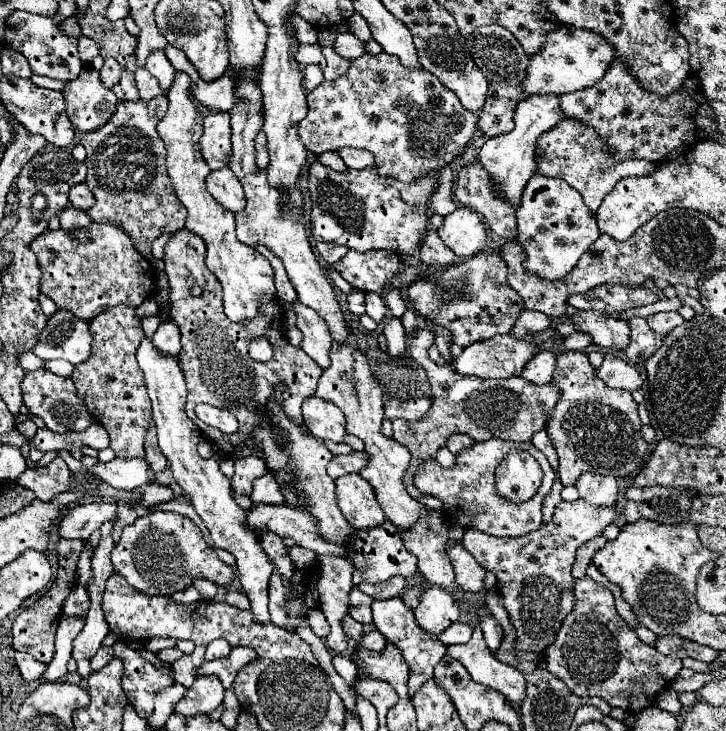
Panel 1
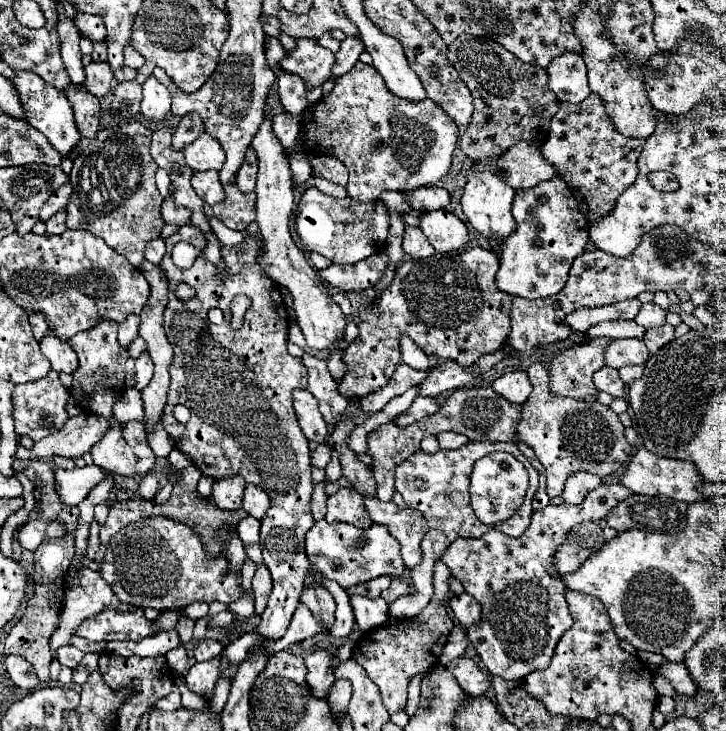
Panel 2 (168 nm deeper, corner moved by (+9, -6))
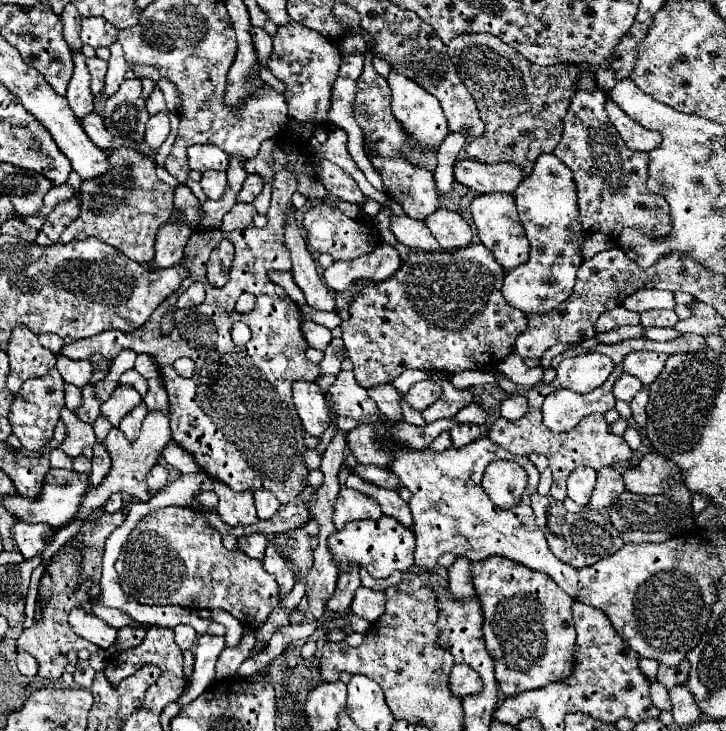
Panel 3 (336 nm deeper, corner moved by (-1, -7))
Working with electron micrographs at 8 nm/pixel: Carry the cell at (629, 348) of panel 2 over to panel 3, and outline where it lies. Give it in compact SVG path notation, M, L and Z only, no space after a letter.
M630 352L624 358L624 372L640 378L644 384L652 384L666 364L666 354L658 352Z

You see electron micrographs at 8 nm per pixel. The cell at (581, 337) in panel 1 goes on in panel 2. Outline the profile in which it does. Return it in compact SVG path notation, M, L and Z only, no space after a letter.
M608 321L608 323L600 323L596 327L590 327L586 331L586 339L594 339L594 337L642 337L646 329L642 329L638 323L634 321Z

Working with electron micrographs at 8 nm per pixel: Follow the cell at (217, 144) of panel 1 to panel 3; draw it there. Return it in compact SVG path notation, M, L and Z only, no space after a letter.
M194 144L188 148L188 166L198 172L206 170L226 170L228 156L224 150L212 144Z

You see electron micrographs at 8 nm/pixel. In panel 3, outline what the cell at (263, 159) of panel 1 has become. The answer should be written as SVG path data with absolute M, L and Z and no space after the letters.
M248 174L248 178L242 184L242 190L238 192L238 202L254 202L254 198L262 192L262 178L258 174Z

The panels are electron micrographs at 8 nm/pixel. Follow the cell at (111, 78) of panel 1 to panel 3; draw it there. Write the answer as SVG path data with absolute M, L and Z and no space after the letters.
M86 58L86 66L90 70L90 76L92 76L92 82L90 82L90 90L94 96L100 94L102 86L104 86L104 74L106 74L106 68L108 68L108 62L100 60L100 58Z

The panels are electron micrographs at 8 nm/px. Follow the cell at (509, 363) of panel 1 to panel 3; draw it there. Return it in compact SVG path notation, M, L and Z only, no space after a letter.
M432 380L418 382L418 384L414 384L414 386L404 394L404 402L406 402L410 408L418 410L418 412L422 412L422 410L426 410L430 404L434 404L436 398L440 398L440 386L434 384Z

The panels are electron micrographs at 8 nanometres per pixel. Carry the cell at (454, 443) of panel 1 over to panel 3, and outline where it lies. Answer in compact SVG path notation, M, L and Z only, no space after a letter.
M456 424L450 430L450 436L452 436L454 446L462 448L464 444L470 444L470 442L474 442L474 440L480 438L480 428L476 424Z

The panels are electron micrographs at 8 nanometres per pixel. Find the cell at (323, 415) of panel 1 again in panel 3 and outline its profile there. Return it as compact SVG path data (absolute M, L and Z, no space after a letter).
M298 380L292 384L292 398L304 430L318 438L330 424L330 414L320 386L316 382Z

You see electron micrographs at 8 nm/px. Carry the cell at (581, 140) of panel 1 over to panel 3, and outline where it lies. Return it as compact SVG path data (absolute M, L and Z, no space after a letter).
M458 160L454 164L454 180L480 194L504 192L514 194L522 182L520 168L504 164L482 164L476 160Z

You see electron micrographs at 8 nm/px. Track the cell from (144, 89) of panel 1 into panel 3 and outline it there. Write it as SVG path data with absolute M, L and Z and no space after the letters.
M138 78L124 80L120 90L106 100L104 126L112 136L140 142L144 138L148 118L150 114L142 100L142 82Z

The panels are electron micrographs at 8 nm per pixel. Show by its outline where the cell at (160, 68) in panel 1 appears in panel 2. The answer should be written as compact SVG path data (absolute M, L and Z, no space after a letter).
M150 75L142 87L144 87L144 97L140 113L150 121L164 119L166 113L170 111L170 91L154 75Z

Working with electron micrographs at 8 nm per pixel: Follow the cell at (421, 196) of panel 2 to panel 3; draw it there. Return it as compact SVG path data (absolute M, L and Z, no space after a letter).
M366 150L372 166L376 168L376 172L382 176L382 184L384 184L384 192L394 200L398 202L404 212L410 216L410 218L416 218L416 220L424 220L428 214L436 212L436 208L440 206L440 196L436 192L436 186L434 186L434 178L432 174L428 174L426 170L416 170L416 166L412 168L408 162L400 160L400 158L380 158L378 152L374 150Z

